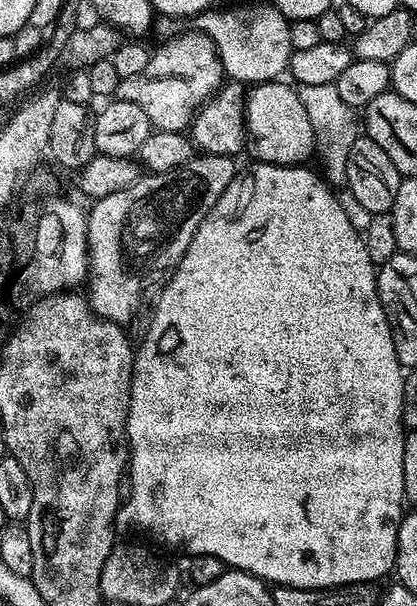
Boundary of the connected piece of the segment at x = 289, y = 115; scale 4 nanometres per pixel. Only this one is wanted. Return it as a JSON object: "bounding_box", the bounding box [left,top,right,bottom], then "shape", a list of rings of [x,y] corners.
{"bounding_box":[244,82,317,166],"shape":[[[262,82],[247,91],[244,104],[246,146],[249,151],[252,149],[257,163],[269,162],[275,166],[304,164],[317,149],[317,136],[299,99],[297,87],[285,82]]]}

